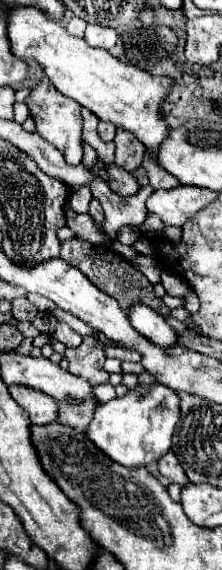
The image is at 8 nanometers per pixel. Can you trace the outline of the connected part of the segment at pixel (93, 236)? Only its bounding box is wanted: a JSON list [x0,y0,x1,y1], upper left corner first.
[66,205,106,245]

